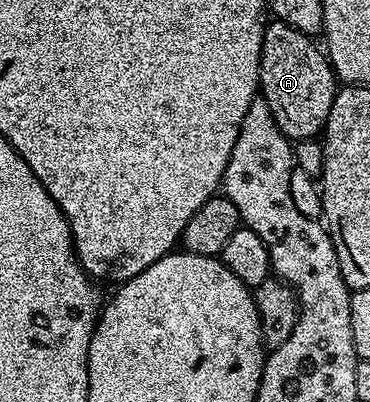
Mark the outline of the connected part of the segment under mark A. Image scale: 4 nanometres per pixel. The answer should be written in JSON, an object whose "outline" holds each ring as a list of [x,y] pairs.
{"outline":[[[278,19],[265,23],[258,92],[266,106],[270,106],[270,114],[274,114],[274,122],[278,122],[278,130],[284,136],[293,142],[319,137],[337,91],[336,74],[313,37]]]}

